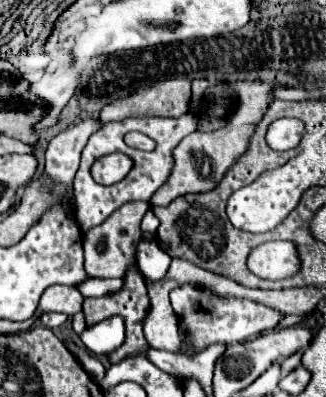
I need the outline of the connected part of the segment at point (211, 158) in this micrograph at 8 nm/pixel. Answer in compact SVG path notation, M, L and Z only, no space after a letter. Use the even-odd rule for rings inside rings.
M238 80L232 84L240 94L240 108L226 120L226 126L220 128L220 132L194 132L188 134L178 148L172 150L174 166L170 170L168 180L156 190L156 206L168 206L174 198L196 194L196 192L212 192L226 172L238 162L240 156L246 154L250 146L250 138L258 126L258 122L264 118L266 108L274 102L274 90L286 88L282 84L264 84L258 80Z

